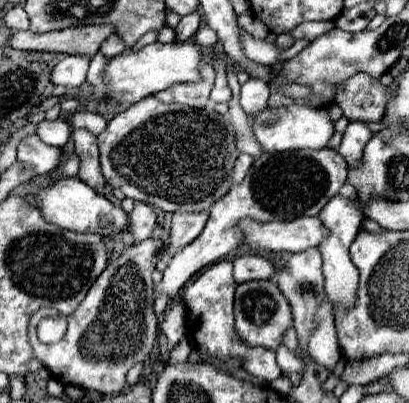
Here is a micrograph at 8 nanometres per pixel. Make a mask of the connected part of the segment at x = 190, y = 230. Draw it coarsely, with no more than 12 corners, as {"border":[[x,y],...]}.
{"border":[[176,212],[166,254],[190,244],[208,212]]}

